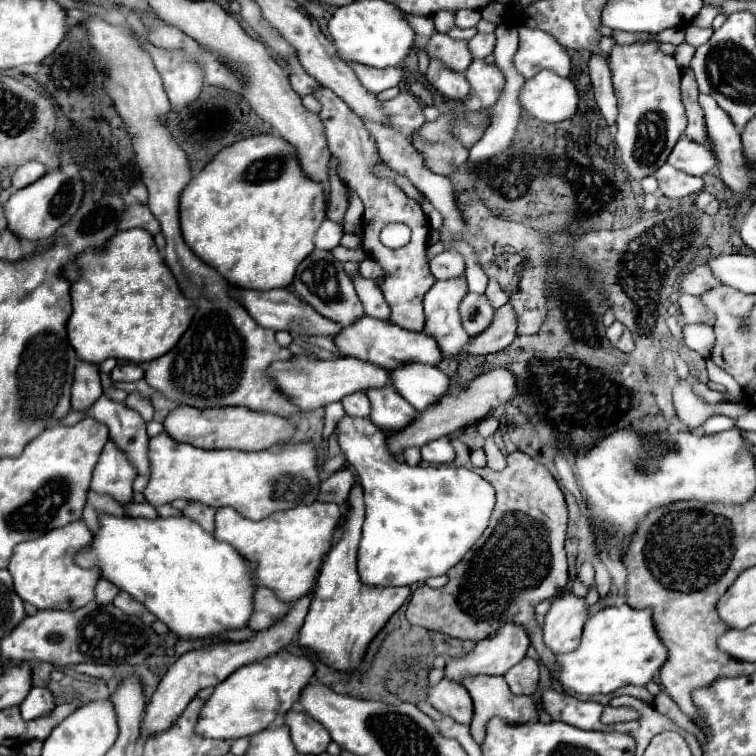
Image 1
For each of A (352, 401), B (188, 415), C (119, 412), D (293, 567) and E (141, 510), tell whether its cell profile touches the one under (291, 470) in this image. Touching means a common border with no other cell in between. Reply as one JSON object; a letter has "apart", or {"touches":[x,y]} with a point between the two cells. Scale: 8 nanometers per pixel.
{"A":"apart","B":{"touches":[222,449]},"C":{"touches":[148,458]},"D":{"touches":[267,516]},"E":{"touches":[150,503]}}

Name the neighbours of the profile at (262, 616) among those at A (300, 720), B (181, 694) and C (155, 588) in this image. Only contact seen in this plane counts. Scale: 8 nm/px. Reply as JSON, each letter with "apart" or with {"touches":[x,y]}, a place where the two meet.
{"A":"apart","B":{"touches":[278,621]},"C":{"touches":[253,606]}}

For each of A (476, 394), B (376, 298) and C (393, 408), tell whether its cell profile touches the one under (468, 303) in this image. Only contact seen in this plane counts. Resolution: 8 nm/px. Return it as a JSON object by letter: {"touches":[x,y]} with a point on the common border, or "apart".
{"A":"apart","B":"apart","C":"apart"}

